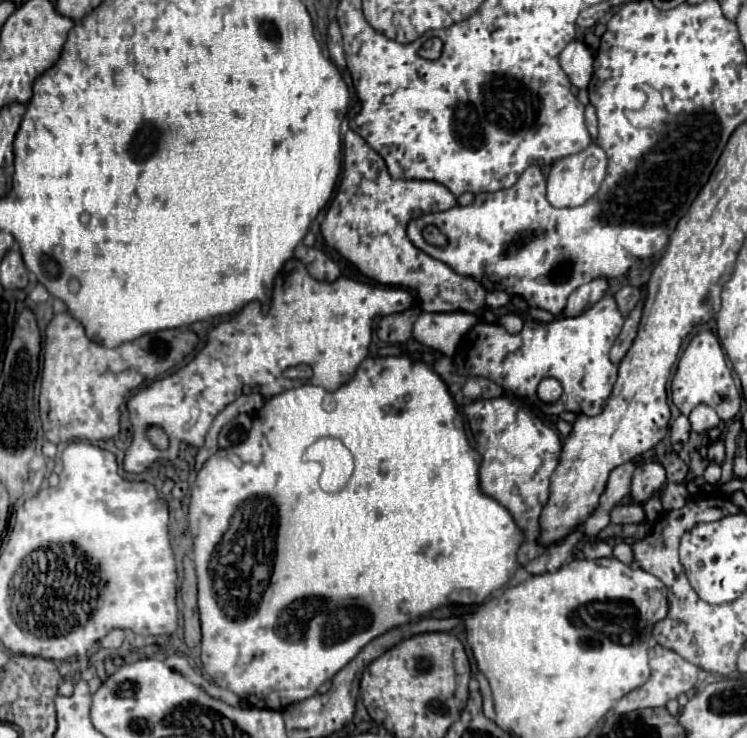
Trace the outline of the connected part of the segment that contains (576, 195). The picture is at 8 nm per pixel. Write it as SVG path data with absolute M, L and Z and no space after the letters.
M593 142L591 146L587 146L583 152L561 158L559 162L553 164L549 176L547 176L547 200L555 206L555 208L567 208L567 206L581 206L585 204L591 196L597 194L603 178L605 178L605 170L607 170L607 156L605 152Z

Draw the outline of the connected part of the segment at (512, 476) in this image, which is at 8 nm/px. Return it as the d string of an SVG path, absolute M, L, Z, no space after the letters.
M511 396L475 400L465 408L465 416L477 442L477 450L483 456L479 470L481 488L485 494L501 502L523 530L523 544L519 546L517 560L525 566L543 552L543 548L537 546L539 514L549 498L549 476L561 456L559 433Z

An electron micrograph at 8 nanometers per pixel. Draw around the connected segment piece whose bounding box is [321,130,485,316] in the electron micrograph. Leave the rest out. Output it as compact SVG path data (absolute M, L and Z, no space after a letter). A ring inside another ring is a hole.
M353 130L343 140L343 178L337 194L321 222L325 242L341 256L353 262L367 278L417 290L425 312L471 312L481 316L485 310L485 288L481 282L451 270L445 262L435 260L413 246L407 238L407 224L413 218L453 208L455 196L439 182L429 180L395 180L389 176L385 160Z

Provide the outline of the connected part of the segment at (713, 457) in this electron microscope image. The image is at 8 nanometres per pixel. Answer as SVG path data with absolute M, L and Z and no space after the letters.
M719 438L709 446L709 460L715 464L723 464L725 460L725 442Z

